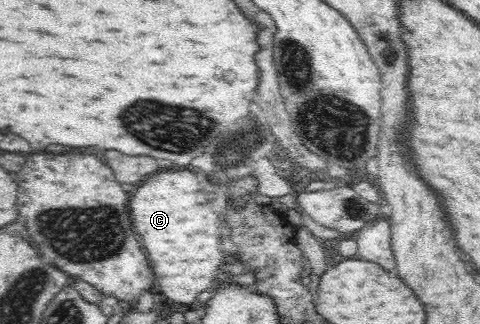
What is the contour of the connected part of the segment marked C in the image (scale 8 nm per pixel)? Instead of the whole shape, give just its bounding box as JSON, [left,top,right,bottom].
[129,171,225,305]

